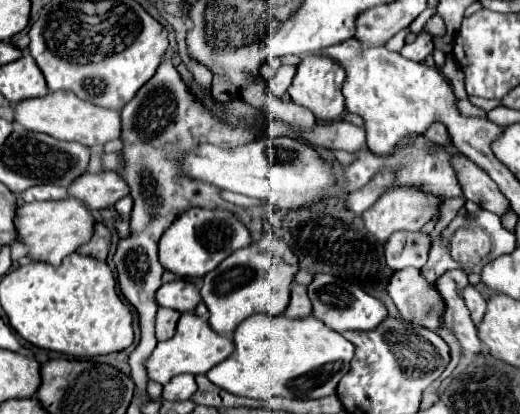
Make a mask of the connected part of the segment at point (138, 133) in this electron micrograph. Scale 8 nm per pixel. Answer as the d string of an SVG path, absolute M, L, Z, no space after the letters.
M163 60L163 64L157 68L157 74L149 80L149 84L145 84L145 88L141 88L141 92L137 92L137 96L125 104L125 108L121 110L121 120L123 120L123 132L121 132L121 140L123 140L123 162L125 162L125 168L123 172L119 172L125 182L129 184L131 188L131 196L135 200L135 206L133 206L133 212L131 212L131 236L121 240L119 246L117 246L117 252L113 256L113 262L117 266L117 280L119 280L119 288L121 292L125 294L125 298L137 308L139 312L139 326L141 326L141 342L137 344L137 348L133 350L133 354L129 356L129 364L131 364L131 378L135 380L135 386L137 386L137 394L145 392L147 390L147 374L145 374L145 356L149 356L157 344L157 338L155 338L155 316L157 316L157 302L155 302L155 292L161 288L161 276L165 272L165 268L159 264L157 260L157 242L161 238L161 234L171 226L171 222L183 214L185 210L189 208L225 208L225 210L231 210L231 212L237 212L237 206L225 202L221 196L219 196L219 188L211 186L211 184L205 184L205 182L199 182L199 180L191 180L187 176L181 174L181 170L177 168L179 162L173 156L177 156L177 152L187 152L189 148L193 148L195 144L201 144L201 142L211 142L211 144L217 144L217 146L225 146L225 148L233 148L233 146L241 146L241 144L247 144L247 142L253 142L255 140L255 134L249 126L235 126L231 128L229 124L221 122L217 116L213 116L201 102L197 102L189 92L187 92L187 86L183 84L179 72L173 68L171 62Z

